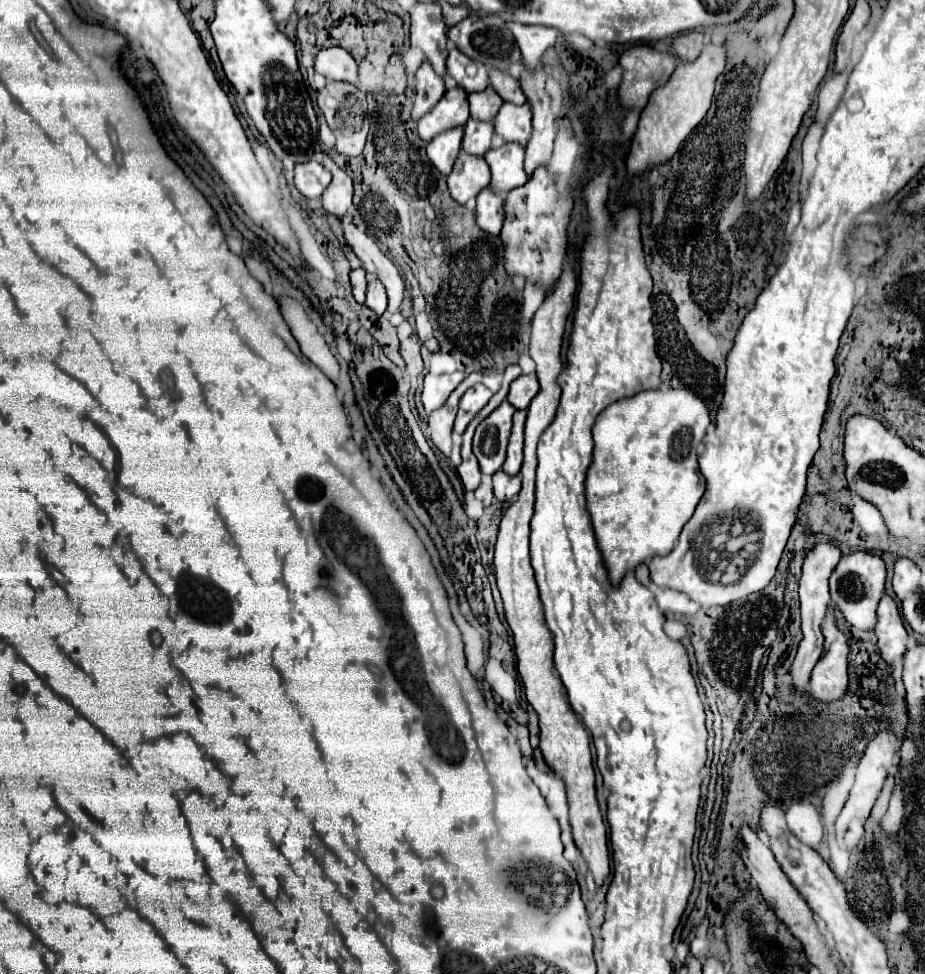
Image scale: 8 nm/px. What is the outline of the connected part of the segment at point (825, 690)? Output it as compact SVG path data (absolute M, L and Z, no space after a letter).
M825 617L823 635L825 635L825 647L819 663L811 673L809 695L817 701L829 703L841 699L847 693L849 645L847 645L847 637L833 623L833 617Z

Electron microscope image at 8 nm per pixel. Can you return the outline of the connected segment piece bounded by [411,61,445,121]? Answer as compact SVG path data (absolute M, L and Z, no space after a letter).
M423 61L415 77L417 77L417 97L411 109L411 119L419 121L427 111L431 111L439 103L439 99L445 93L445 83L439 75L435 75L435 71L427 61Z

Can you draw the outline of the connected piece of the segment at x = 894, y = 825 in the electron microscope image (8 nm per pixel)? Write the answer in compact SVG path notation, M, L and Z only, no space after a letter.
M895 785L893 789L893 795L891 795L891 803L889 803L889 809L887 813L883 815L883 829L895 837L899 827L901 827L901 821L903 821L903 793L901 793L901 785Z

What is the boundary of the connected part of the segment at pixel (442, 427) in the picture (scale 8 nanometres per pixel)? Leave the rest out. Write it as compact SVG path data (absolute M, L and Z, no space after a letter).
M471 373L467 375L459 387L451 393L451 397L447 399L447 403L439 409L439 411L433 411L429 415L429 431L431 431L431 441L433 445L443 453L443 455L449 455L451 453L451 431L453 431L453 421L455 421L455 415L457 415L457 403L461 399L461 395L475 383L481 381L481 373Z

